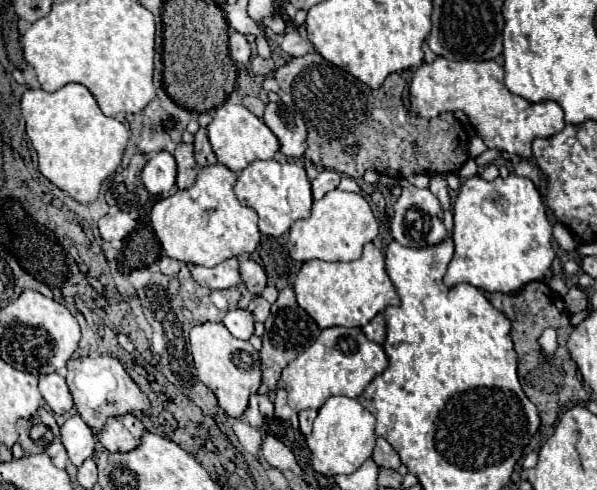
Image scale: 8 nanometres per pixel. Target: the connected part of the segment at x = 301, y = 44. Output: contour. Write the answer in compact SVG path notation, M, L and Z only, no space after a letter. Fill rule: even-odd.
M288 30L284 34L284 40L280 44L280 48L288 54L288 56L304 56L310 48L310 42L306 38L302 38L298 34L298 30Z

